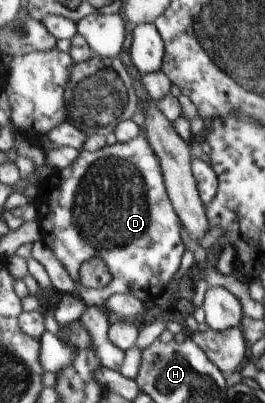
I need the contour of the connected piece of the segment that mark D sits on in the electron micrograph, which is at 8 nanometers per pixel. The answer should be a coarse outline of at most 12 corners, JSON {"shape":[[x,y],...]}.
{"shape":[[141,133],[39,184],[43,241],[86,307],[164,301],[180,221]]}

